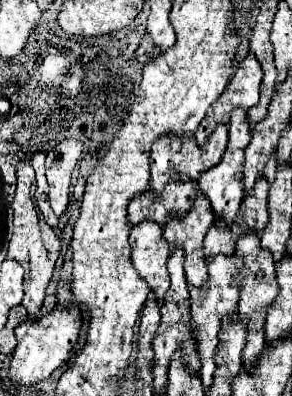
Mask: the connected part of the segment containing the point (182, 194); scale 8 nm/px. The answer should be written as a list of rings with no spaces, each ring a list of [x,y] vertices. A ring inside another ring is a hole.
[[[170,172],[170,182],[160,194],[148,190],[132,198],[128,206],[128,218],[132,226],[144,222],[146,218],[152,218],[154,222],[164,226],[170,214],[182,216],[186,214],[186,210],[190,210],[190,206],[194,204],[194,194],[194,182],[182,180],[176,172]]]

